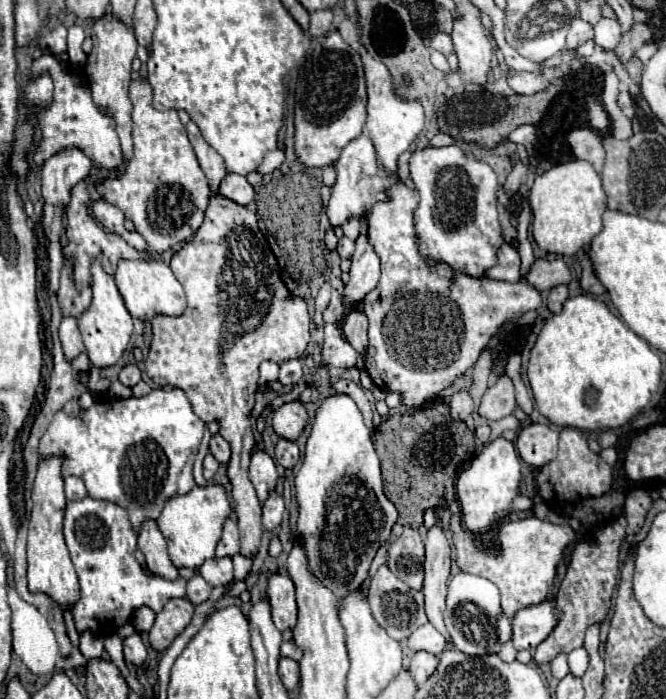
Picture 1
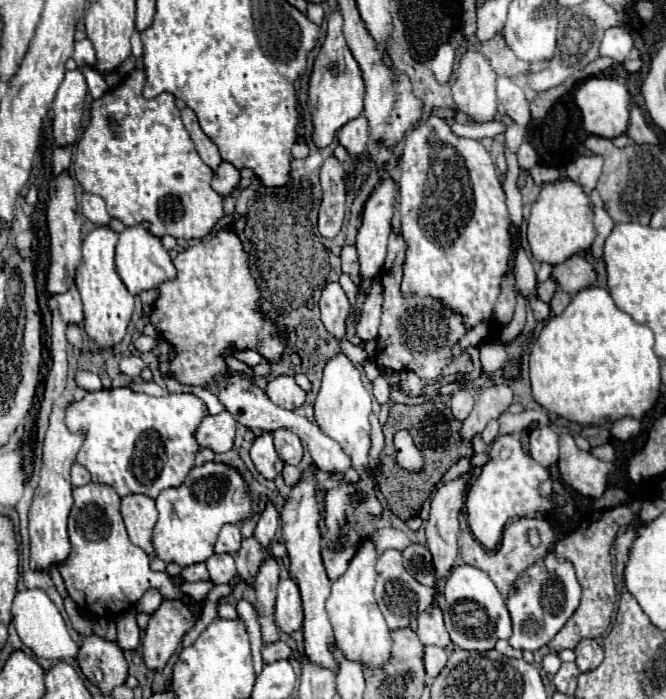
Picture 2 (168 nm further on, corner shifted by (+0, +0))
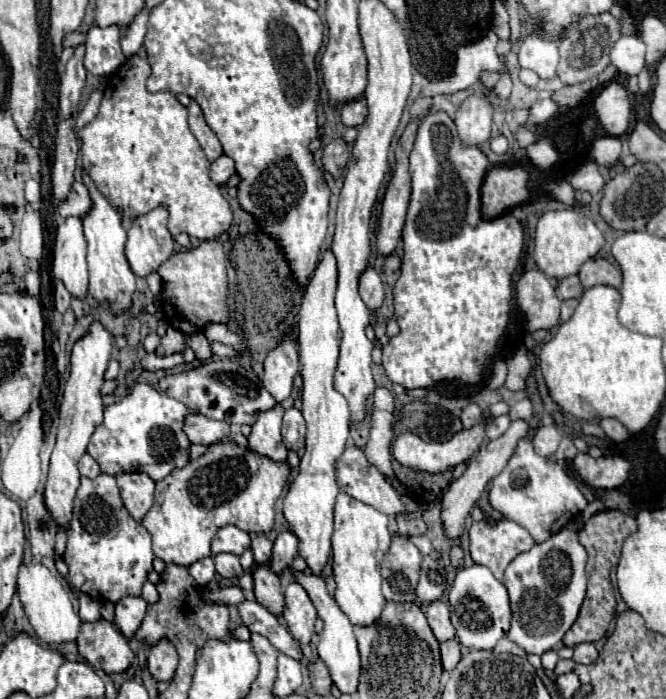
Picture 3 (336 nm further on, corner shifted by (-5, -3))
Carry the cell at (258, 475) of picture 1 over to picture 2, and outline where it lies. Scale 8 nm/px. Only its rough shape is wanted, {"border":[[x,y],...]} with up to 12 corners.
{"border":[[272,432],[254,440],[250,450],[256,470],[274,480],[282,472]]}

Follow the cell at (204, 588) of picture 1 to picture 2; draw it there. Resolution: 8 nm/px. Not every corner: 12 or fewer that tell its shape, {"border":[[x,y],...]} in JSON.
{"border":[[192,564],[182,570],[186,582],[208,582],[206,564]]}

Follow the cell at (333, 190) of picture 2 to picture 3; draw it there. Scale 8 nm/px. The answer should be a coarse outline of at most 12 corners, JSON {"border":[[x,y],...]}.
{"border":[[343,139],[325,145],[323,167],[333,177],[345,173],[349,147]]}

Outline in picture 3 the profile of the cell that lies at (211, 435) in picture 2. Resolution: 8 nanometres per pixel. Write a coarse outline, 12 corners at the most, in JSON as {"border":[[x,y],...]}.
{"border":[[189,413],[191,443],[211,445],[229,435],[229,423]]}

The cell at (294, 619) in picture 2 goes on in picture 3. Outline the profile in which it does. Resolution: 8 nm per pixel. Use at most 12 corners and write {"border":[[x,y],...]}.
{"border":[[285,587],[285,623],[299,643],[315,635],[317,611],[307,591]]}

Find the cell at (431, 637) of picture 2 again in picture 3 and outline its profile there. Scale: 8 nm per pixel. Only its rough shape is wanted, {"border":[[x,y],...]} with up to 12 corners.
{"border":[[445,599],[427,607],[429,627],[439,643],[455,637]]}

